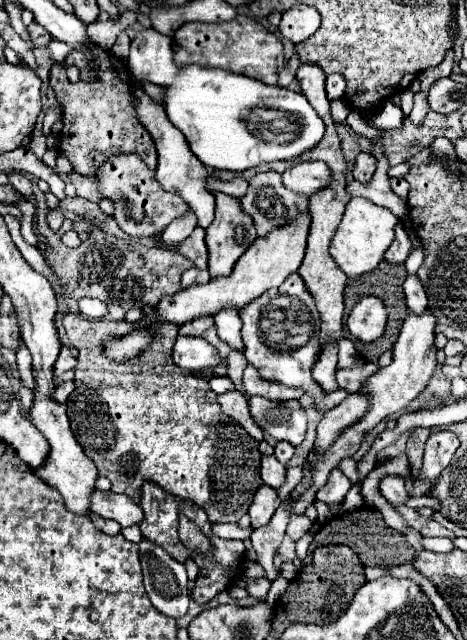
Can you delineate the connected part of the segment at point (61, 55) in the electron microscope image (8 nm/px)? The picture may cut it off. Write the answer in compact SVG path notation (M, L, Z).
M52 40L52 42L48 44L48 50L50 50L50 58L52 58L54 62L64 62L64 58L72 52L70 48L66 48L66 44L60 44L58 40Z

